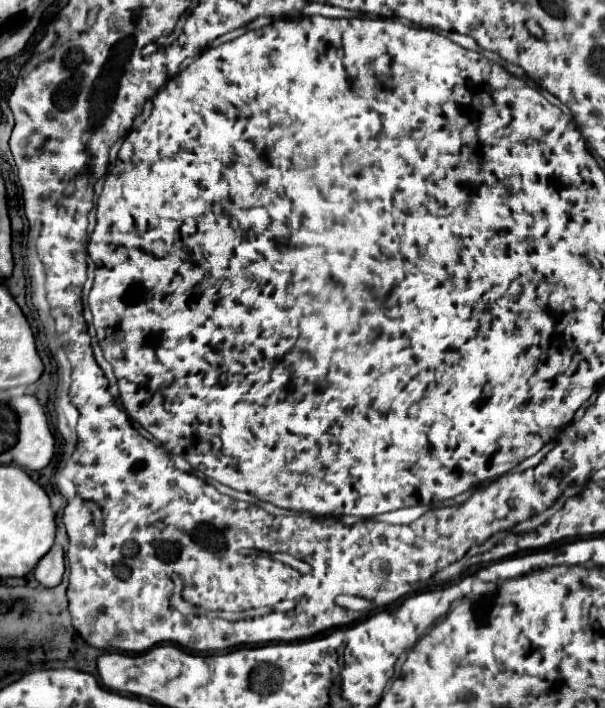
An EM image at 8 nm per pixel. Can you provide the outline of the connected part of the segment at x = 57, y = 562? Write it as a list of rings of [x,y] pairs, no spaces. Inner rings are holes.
[[[55,544],[47,558],[43,558],[37,568],[35,568],[35,580],[45,586],[45,588],[53,588],[57,584],[61,584],[63,580],[63,572],[65,572],[65,554],[63,554],[63,548],[59,544]]]

